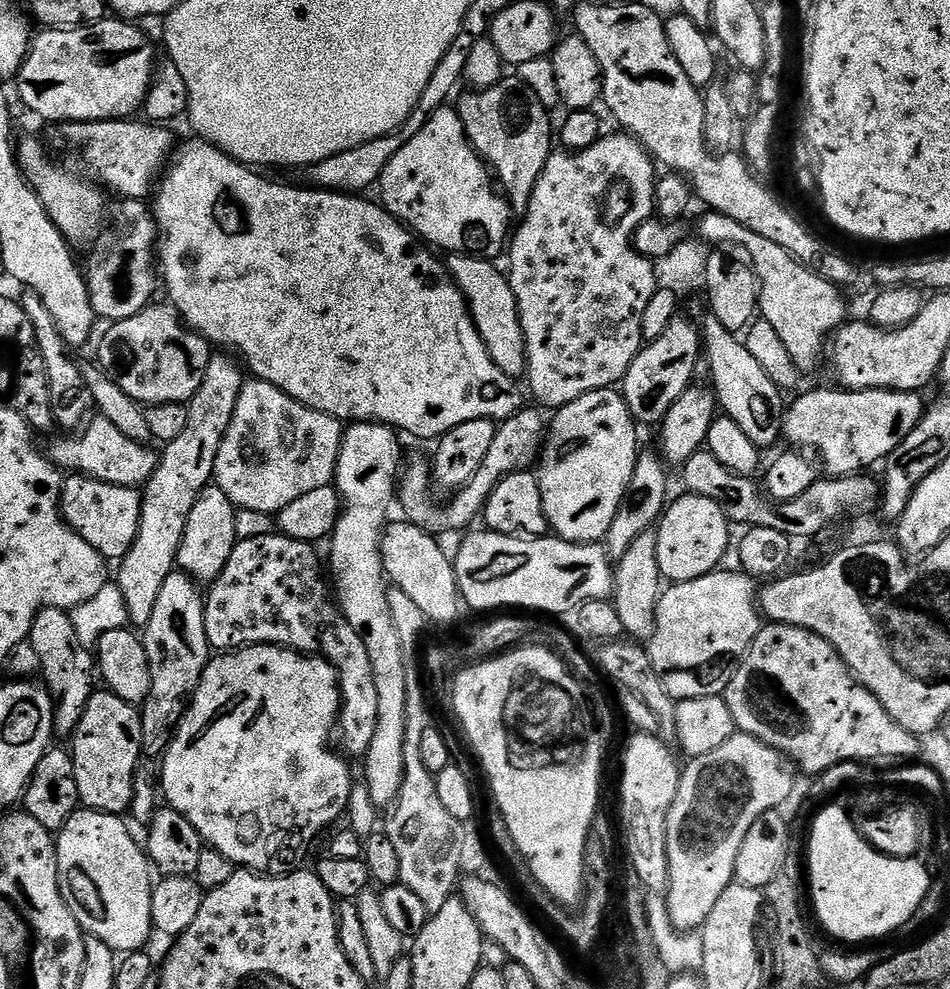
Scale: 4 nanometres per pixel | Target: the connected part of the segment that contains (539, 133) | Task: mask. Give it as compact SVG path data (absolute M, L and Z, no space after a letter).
M505 78L494 86L479 90L468 90L458 103L460 121L468 135L472 148L480 159L494 173L495 183L513 213L523 214L528 210L528 203L534 194L534 186L538 186L538 178L542 178L542 170L546 170L546 162L554 151L554 124L540 101L540 96L532 88L527 88L520 80Z

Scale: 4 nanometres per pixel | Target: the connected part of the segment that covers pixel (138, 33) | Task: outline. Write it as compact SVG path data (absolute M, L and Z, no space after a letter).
M105 18L97 24L82 28L50 28L41 31L41 36L39 33L33 39L24 65L20 68L20 75L14 80L21 102L34 115L55 122L122 120L139 113L152 89L158 59L151 38L132 24L135 23L124 18Z

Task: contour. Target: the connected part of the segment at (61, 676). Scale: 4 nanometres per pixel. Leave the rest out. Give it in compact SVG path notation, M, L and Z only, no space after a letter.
M43 608L34 618L27 641L32 644L40 659L39 675L52 695L54 732L57 737L71 737L86 710L86 702L93 694L94 652L82 644L74 628L71 615L63 608Z

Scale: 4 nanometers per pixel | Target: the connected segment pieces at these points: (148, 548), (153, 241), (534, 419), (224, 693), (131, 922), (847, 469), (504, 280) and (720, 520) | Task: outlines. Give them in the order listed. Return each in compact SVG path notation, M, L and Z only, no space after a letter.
M212 355L206 366L206 378L202 378L202 386L198 386L198 394L194 394L194 398L187 401L186 430L182 430L182 434L178 434L174 442L163 445L164 453L162 451L159 453L154 474L142 489L144 501L140 515L140 529L134 538L134 546L130 546L123 560L119 561L120 573L117 576L115 573L114 576L115 583L119 585L126 602L128 624L137 629L143 630L150 622L154 606L158 602L158 594L162 591L162 582L166 582L168 575L177 567L176 555L180 549L182 534L186 530L186 518L190 518L190 510L194 510L194 502L198 502L202 490L213 483L218 450L222 446L222 438L226 438L226 430L230 430L230 418L234 418L234 406L238 406L238 394L245 379L245 369L231 355Z
M120 198L115 202L116 209L110 212L112 237L95 249L88 268L86 264L90 306L101 321L107 322L134 318L153 303L156 288L158 292L158 241L162 235L148 200Z
M526 406L508 420L503 421L496 429L496 437L490 446L490 454L486 454L486 462L482 462L478 474L474 474L472 481L449 499L452 501L445 508L432 501L434 485L429 461L416 460L409 468L407 465L398 480L398 504L404 507L404 512L408 515L405 516L407 523L417 524L418 527L425 528L433 534L460 531L463 533L465 531L463 528L467 524L474 523L483 513L494 486L498 486L502 478L537 467L546 439L546 416L544 420L543 415L545 416L545 413L539 407Z
M255 644L249 648L237 648L211 657L200 679L200 685L192 694L188 711L180 720L168 751L164 753L160 770L162 796L167 807L178 810L198 830L207 847L218 850L230 862L244 870L251 870L270 876L283 876L295 872L308 856L308 847L348 811L348 799L354 783L349 761L339 751L328 749L328 735L333 735L340 715L340 675L329 660L323 660L315 654L296 652L293 648L279 648L273 644Z
M84 808L73 812L64 829L55 837L60 893L64 895L65 902L85 933L106 942L106 946L110 946L117 954L141 951L145 947L144 943L154 936L150 912L154 872L141 841L139 844L132 837L131 830L122 821L120 816L112 816L109 812Z
M877 388L869 392L835 391L808 392L805 396L798 397L793 404L791 401L784 414L782 433L783 439L785 441L788 439L792 443L789 445L799 446L801 449L813 448L824 459L824 464L828 467L827 475L832 478L854 476L861 470L868 470L871 464L879 465L887 461L888 455L920 425L920 419L924 417L926 411L923 395L914 392L887 392Z
M449 255L446 267L453 282L460 287L464 300L472 315L474 326L498 370L513 378L520 378L528 371L526 358L526 338L522 334L518 302L514 298L514 290L510 290L510 282L503 271L500 272L491 260L483 260L477 256Z
M683 495L669 503L655 529L660 575L672 584L690 582L702 578L707 572L717 571L721 567L720 559L728 552L730 521L722 505L710 498Z

